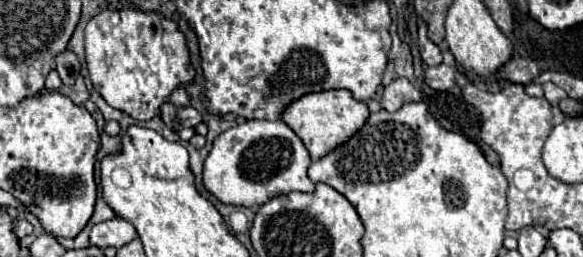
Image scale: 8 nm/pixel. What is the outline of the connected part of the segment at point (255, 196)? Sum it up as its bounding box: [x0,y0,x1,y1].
[202,120,316,208]

